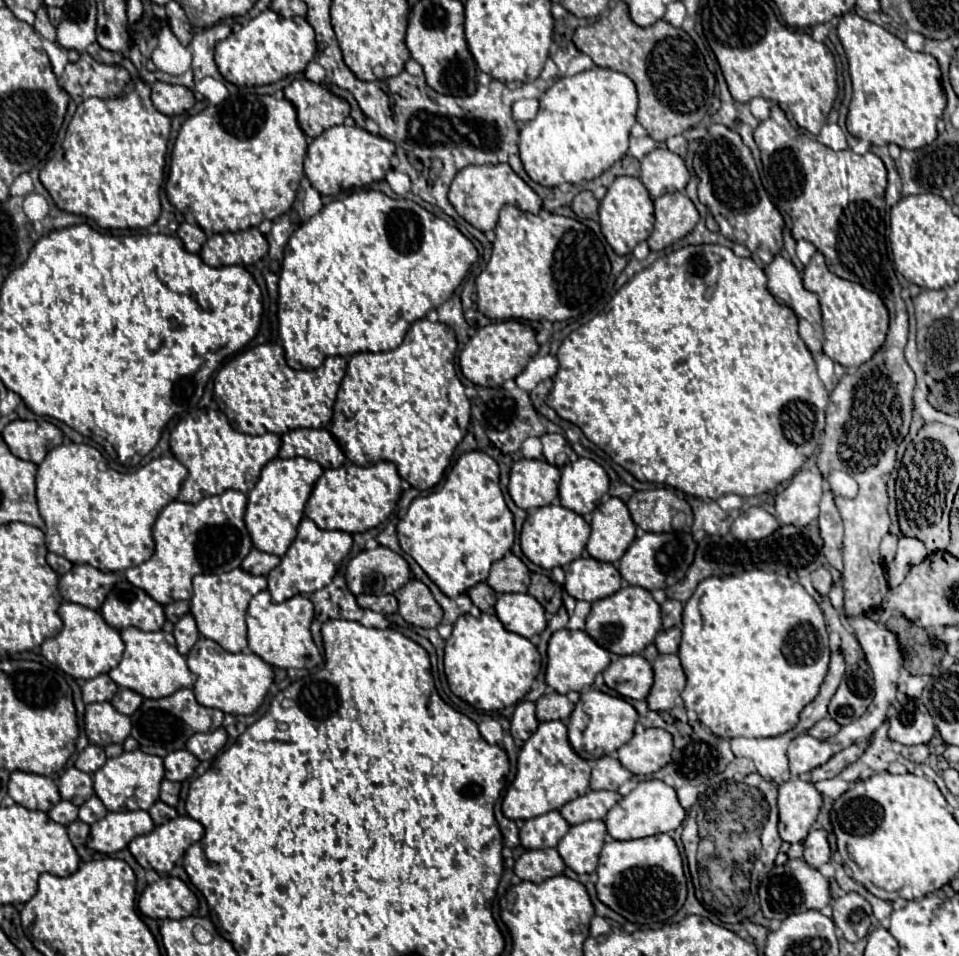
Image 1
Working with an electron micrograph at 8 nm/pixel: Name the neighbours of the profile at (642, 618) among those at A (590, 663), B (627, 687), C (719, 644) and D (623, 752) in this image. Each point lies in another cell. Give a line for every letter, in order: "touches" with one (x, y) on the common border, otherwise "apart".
A: touches (595, 642)
B: touches (630, 654)
C: apart
D: apart

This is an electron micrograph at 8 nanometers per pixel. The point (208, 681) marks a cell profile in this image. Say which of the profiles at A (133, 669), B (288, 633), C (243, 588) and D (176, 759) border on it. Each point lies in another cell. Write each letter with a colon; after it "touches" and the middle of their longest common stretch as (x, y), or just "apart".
A: touches (191, 671)
B: touches (262, 659)
C: touches (221, 646)
D: apart

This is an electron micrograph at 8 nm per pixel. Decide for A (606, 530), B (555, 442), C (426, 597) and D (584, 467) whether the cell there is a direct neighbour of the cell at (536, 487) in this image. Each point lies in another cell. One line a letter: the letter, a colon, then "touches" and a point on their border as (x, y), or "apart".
A: apart
B: touches (550, 463)
C: apart
D: touches (558, 484)

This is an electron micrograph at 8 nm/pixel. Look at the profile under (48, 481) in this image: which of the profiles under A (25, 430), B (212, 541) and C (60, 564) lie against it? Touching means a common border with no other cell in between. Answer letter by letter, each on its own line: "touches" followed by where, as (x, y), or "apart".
A: touches (49, 450)
B: touches (152, 537)
C: touches (62, 556)

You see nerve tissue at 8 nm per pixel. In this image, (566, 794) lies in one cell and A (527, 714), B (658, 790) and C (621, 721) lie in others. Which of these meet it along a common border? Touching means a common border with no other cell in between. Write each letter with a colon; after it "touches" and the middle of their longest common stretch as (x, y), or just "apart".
A: touches (531, 734)
B: apart
C: touches (569, 741)

